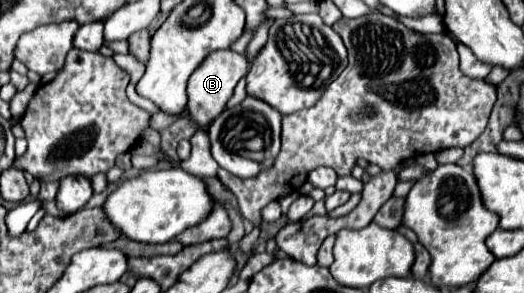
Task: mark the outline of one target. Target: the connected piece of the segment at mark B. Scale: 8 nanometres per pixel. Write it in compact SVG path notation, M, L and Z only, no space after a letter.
M219 50L219 52L209 54L189 78L189 84L187 84L189 116L187 116L187 120L191 124L195 124L197 128L203 128L209 122L213 122L225 110L227 100L233 96L237 82L247 74L247 70L249 70L249 62L243 54L237 54L233 50Z

